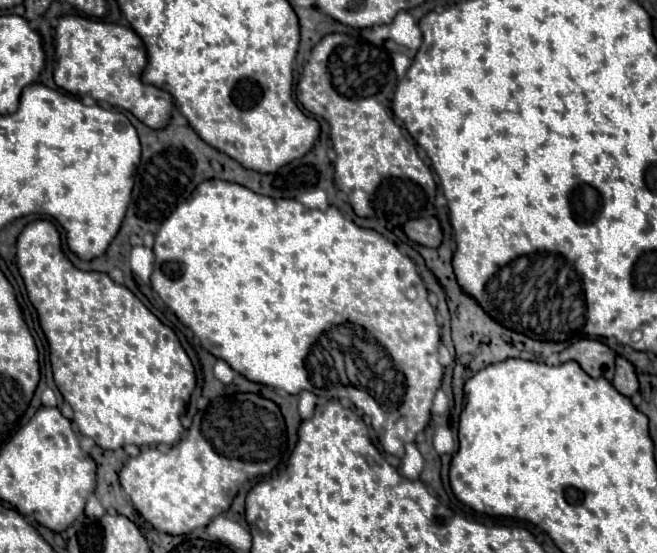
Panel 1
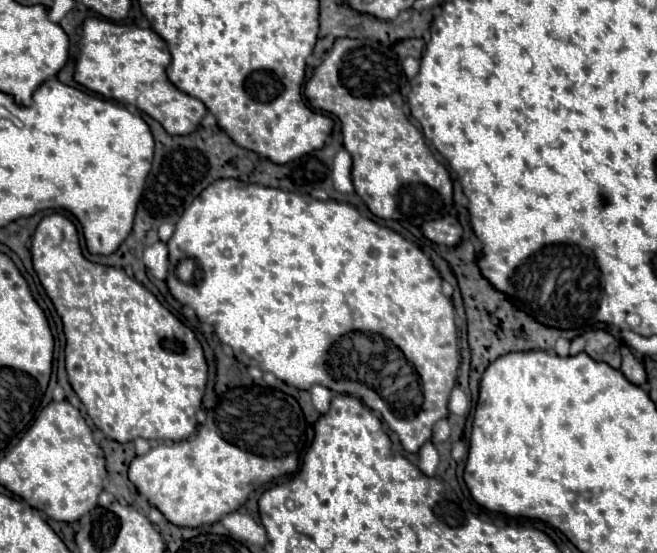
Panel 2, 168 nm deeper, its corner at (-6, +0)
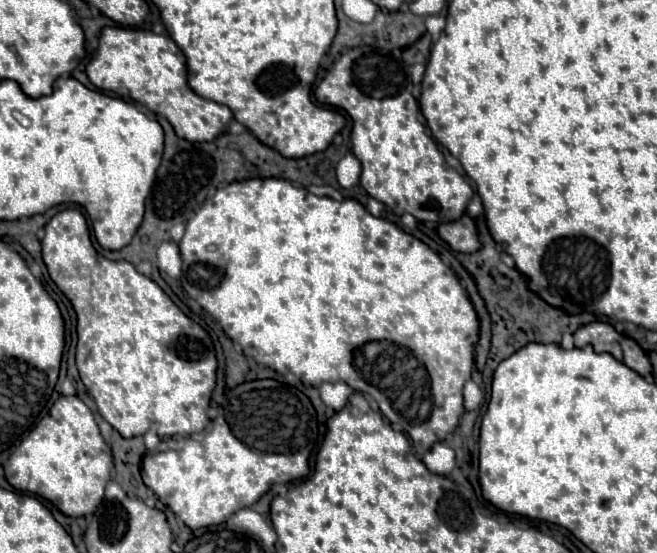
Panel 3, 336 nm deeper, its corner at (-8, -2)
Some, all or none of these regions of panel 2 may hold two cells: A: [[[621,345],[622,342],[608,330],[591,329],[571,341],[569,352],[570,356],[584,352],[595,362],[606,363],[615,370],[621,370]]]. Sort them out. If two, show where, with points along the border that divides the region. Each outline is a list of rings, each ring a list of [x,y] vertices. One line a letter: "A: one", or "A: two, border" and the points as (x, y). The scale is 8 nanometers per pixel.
A: one

